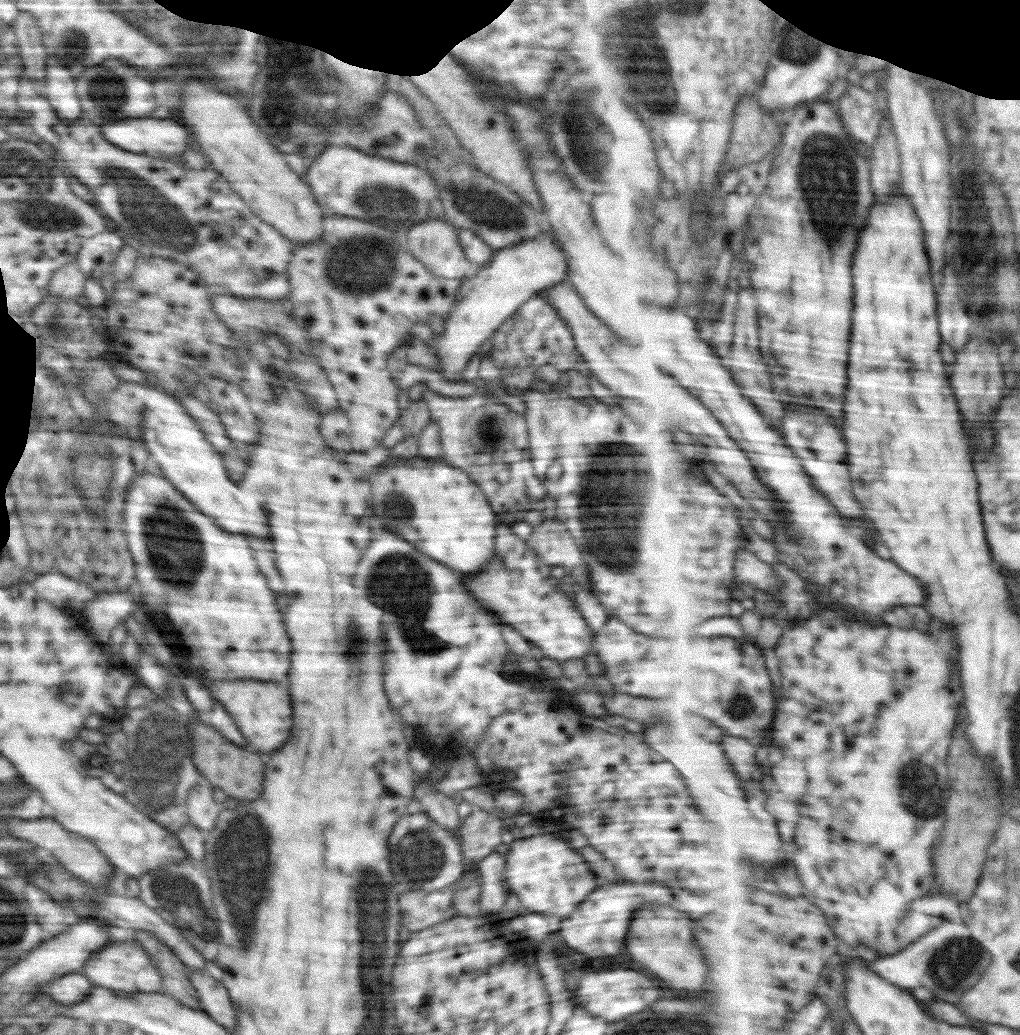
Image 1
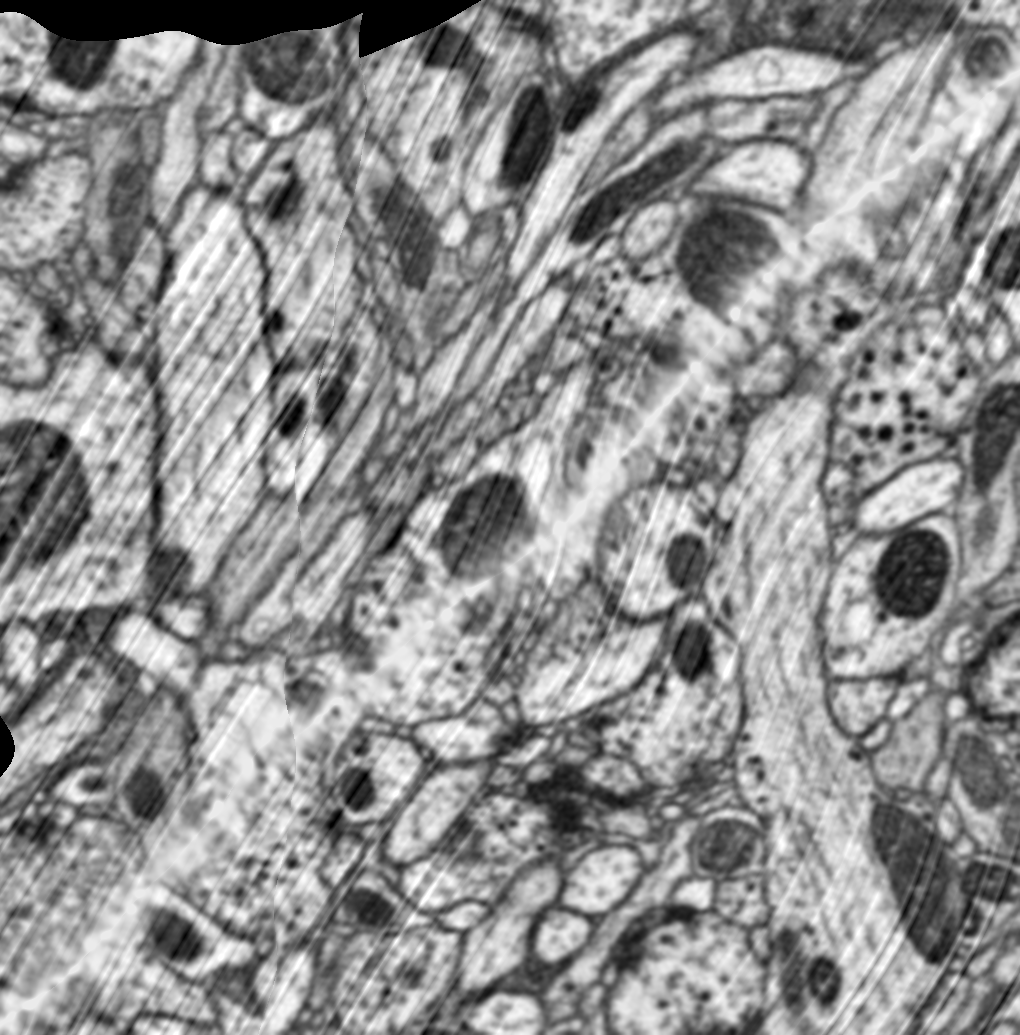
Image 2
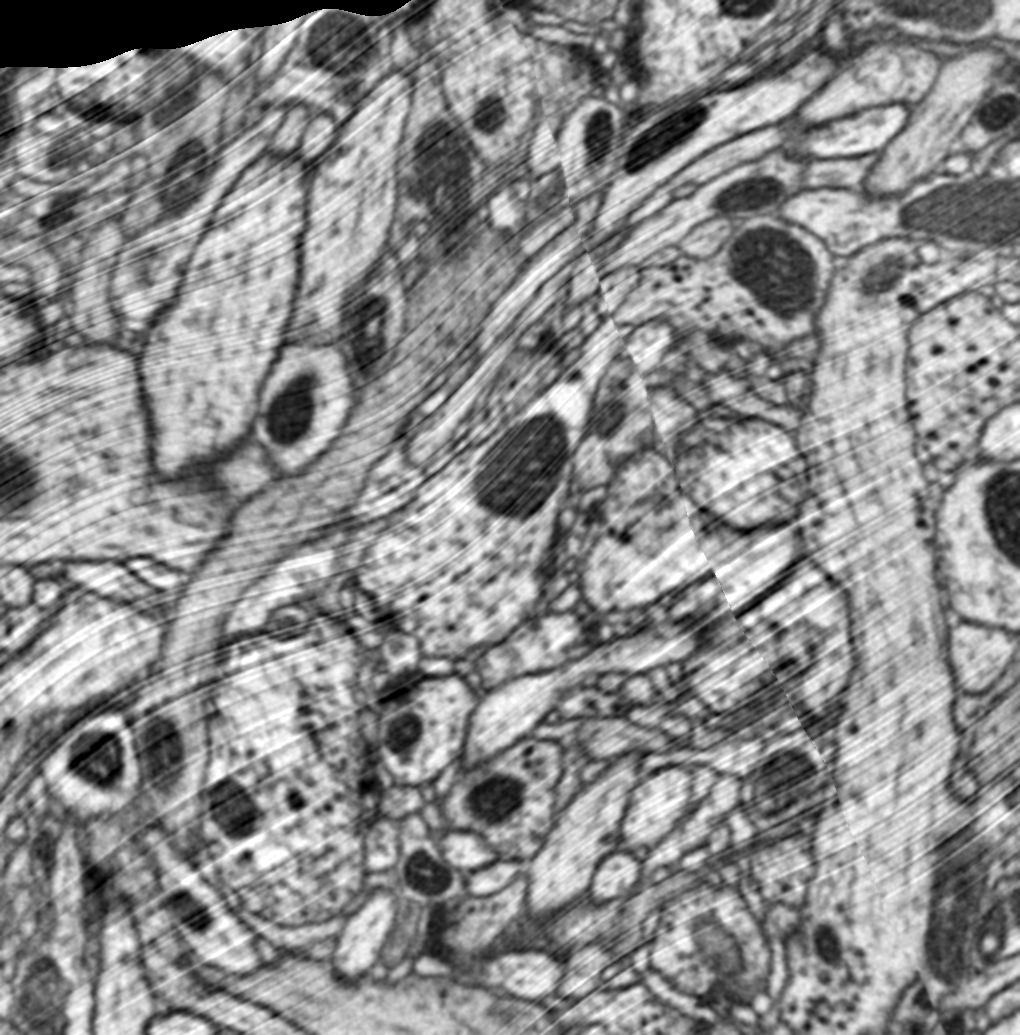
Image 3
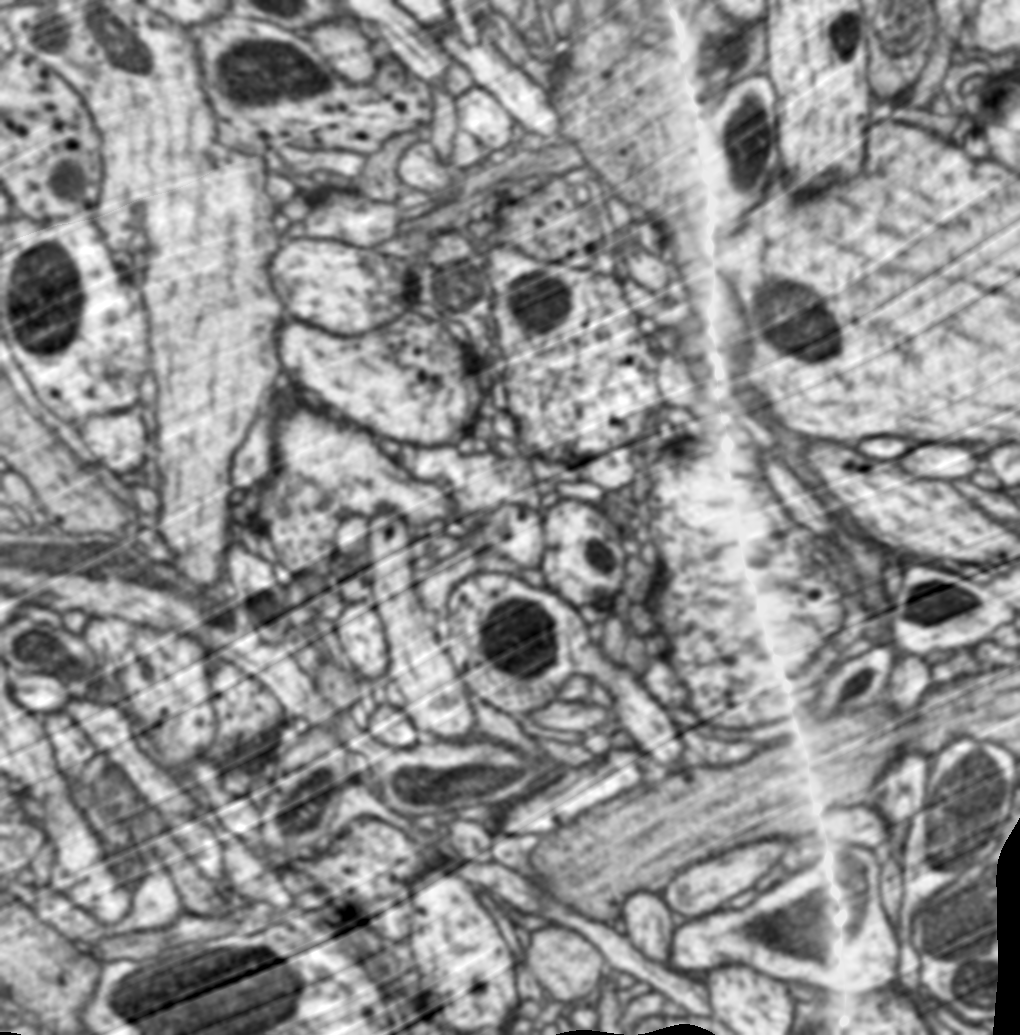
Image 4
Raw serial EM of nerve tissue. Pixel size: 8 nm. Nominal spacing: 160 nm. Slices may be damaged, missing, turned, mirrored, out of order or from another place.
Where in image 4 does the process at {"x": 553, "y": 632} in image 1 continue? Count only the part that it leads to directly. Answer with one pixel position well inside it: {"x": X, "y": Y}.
{"x": 408, "y": 375}

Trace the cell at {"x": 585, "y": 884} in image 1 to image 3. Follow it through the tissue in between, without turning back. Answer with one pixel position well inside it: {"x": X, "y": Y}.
{"x": 656, "y": 803}

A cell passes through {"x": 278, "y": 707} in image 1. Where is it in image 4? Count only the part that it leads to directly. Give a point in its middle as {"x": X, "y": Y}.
{"x": 120, "y": 442}

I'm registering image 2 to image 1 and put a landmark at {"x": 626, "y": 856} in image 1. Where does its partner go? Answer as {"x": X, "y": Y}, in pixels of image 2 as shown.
{"x": 513, "y": 886}

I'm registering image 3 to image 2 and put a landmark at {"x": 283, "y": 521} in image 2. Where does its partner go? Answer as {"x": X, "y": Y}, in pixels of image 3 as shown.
{"x": 281, "y": 524}

